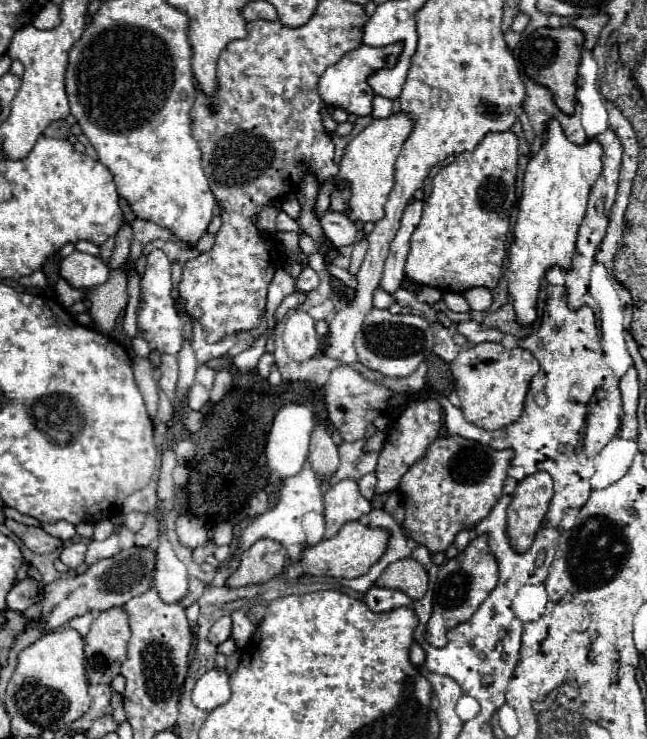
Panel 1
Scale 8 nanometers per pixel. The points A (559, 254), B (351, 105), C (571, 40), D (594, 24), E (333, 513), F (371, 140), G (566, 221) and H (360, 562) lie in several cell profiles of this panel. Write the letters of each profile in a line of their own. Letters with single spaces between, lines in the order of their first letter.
A G
B
C
D
E
F
H

